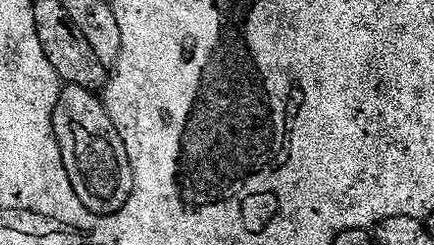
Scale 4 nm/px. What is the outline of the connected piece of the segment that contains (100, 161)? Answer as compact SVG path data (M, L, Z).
M64 85L51 117L51 127L59 145L60 163L67 169L81 202L111 204L120 210L131 195L133 168L108 107L104 103L102 106L95 98L98 97L85 88Z

